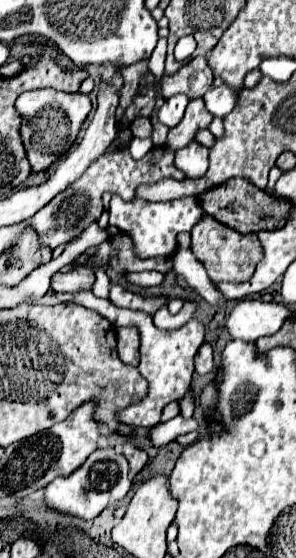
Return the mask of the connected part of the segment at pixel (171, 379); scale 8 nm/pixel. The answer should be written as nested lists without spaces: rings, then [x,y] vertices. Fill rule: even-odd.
[[[48,291],[43,298],[35,302],[33,302],[33,300],[27,300],[27,303],[49,306],[68,301],[85,304],[87,308],[97,310],[99,314],[103,314],[105,318],[109,318],[115,326],[137,328],[140,338],[139,372],[141,372],[143,378],[147,378],[147,382],[149,382],[149,394],[145,396],[145,400],[141,400],[141,402],[137,402],[137,404],[125,408],[123,412],[119,412],[119,420],[125,422],[125,424],[139,426],[139,428],[153,428],[153,426],[157,426],[157,424],[161,422],[163,408],[165,408],[169,402],[183,398],[183,396],[189,392],[189,388],[191,388],[191,376],[193,376],[193,372],[195,372],[193,358],[195,358],[199,346],[203,344],[203,324],[193,318],[193,320],[189,320],[185,326],[181,326],[179,330],[161,330],[161,328],[157,328],[157,326],[153,324],[153,320],[151,320],[149,314],[145,314],[145,312],[141,312],[141,310],[117,308],[117,306],[113,306],[109,300],[97,298],[93,292],[85,292],[85,294],[51,294]]]

